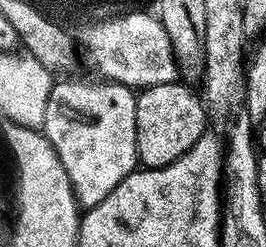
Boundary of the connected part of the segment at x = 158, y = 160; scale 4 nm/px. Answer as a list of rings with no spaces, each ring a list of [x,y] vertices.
[[[183,81],[145,86],[136,94],[136,152],[139,163],[145,168],[164,167],[182,156],[206,132],[204,126],[205,103]]]

